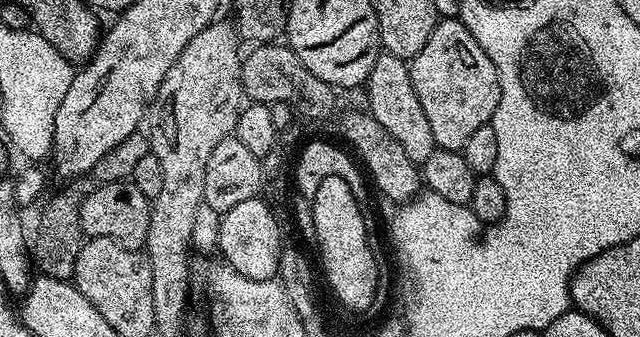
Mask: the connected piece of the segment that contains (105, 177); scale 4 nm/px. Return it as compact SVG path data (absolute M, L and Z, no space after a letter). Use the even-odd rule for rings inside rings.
M136 133L125 137L121 145L109 149L93 169L89 169L85 174L77 179L72 179L66 184L64 191L59 191L43 207L43 212L39 215L39 228L33 235L33 263L42 274L54 279L70 280L75 273L77 265L77 253L81 250L85 242L83 226L81 225L81 205L83 199L93 189L101 185L110 183L122 183L130 180L133 168L141 157L151 154L151 140L146 134ZM40 267L40 268L39 268Z

